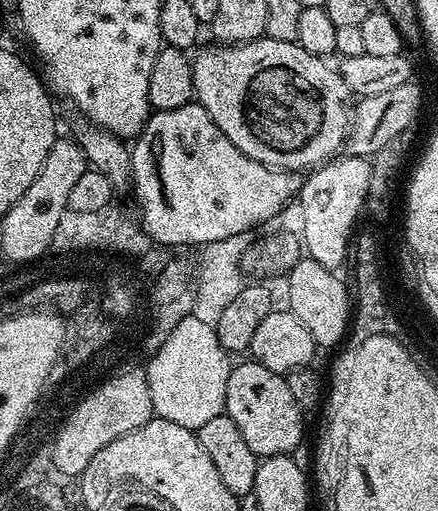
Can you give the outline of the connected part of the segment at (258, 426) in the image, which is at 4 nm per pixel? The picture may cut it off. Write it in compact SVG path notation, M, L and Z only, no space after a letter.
M246 359L243 365L235 364L228 375L226 407L224 412L240 427L248 447L258 458L281 457L293 454L302 441L304 410L292 399L285 376L268 371L259 361Z

